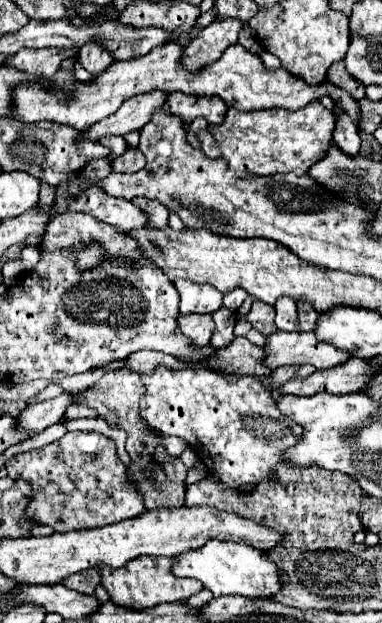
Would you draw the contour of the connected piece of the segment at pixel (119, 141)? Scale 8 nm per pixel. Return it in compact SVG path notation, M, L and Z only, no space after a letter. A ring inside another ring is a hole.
M107 136L107 138L101 140L101 144L111 150L111 156L109 156L111 160L117 158L117 156L121 156L127 150L127 142L121 136Z

